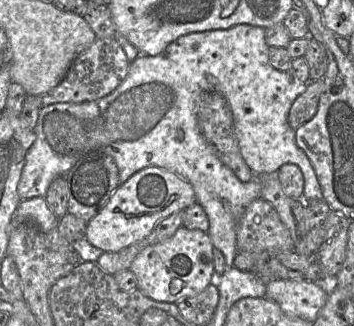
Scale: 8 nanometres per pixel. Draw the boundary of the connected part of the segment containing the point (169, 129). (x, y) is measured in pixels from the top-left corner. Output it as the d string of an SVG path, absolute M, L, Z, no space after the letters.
M238 24L229 29L193 32L180 36L156 56L139 54L130 62L123 82L108 95L82 103L54 103L42 107L35 127L36 139L28 149L17 191L21 200L45 197L51 182L69 171L85 155L101 151L110 155L118 169L119 183L146 167L164 168L176 173L193 187L196 203L204 210L209 227L207 234L213 247L220 250L227 267L233 266L236 249L236 230L246 207L261 197L258 178L240 181L215 155L199 130L199 106L202 96L216 92L228 102L240 153L255 175L276 172L284 164L296 164L304 177L302 200L323 199L322 190L313 166L295 140L295 131L288 123L288 114L295 99L304 93L308 84L289 71L275 69L269 62L269 46L262 27Z

